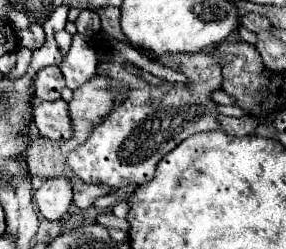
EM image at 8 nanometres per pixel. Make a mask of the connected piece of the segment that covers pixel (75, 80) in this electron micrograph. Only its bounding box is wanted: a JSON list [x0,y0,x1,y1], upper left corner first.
[59,35,97,89]

